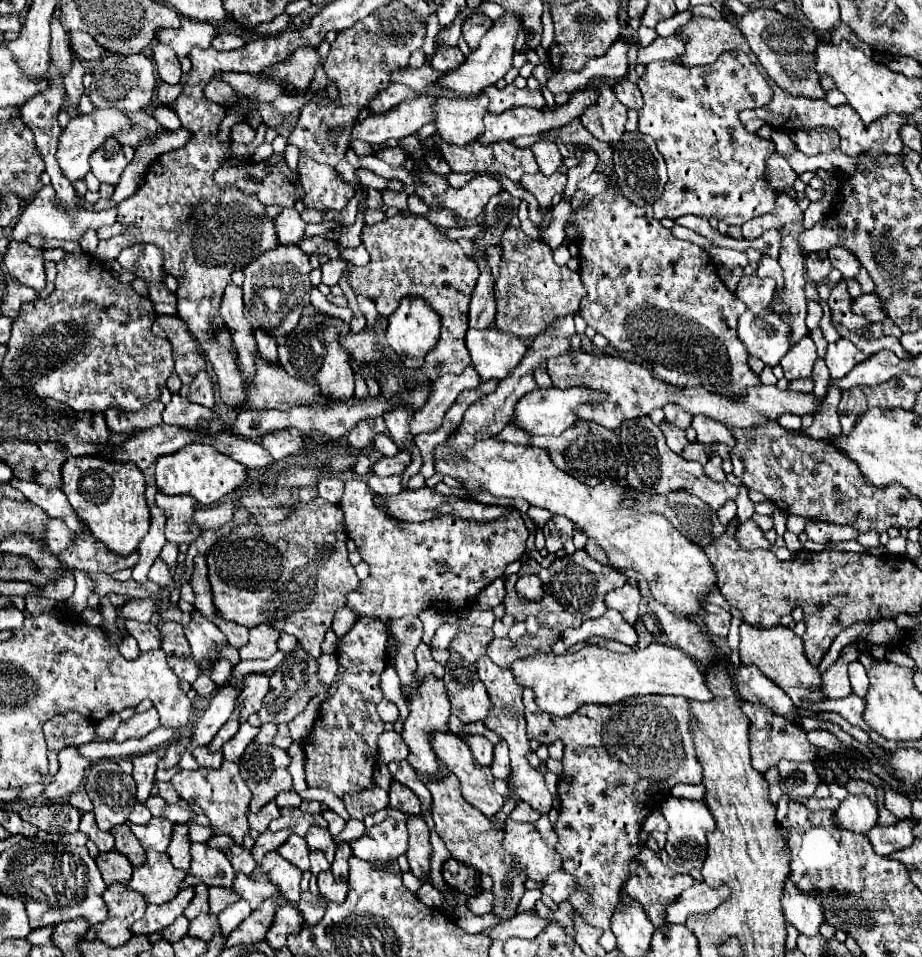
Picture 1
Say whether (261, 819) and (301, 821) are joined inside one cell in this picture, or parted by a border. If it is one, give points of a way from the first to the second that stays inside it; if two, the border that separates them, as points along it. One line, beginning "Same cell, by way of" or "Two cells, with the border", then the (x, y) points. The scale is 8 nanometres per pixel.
Two cells, with the border (269, 829), (270, 822), (272, 822), (272, 820), (275, 820), (276, 818), (279, 818), (280, 808)

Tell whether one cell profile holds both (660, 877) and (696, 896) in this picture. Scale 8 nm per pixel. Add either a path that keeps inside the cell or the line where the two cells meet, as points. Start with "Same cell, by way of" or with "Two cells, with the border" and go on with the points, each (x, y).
Two cells, with the border (669, 924), (665, 919), (666, 906), (676, 901), (677, 897), (680, 897), (684, 890), (691, 888), (695, 881)

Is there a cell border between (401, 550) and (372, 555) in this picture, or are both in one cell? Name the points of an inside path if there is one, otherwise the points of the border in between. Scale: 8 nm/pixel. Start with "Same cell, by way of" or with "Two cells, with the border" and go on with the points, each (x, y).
Same cell, by way of (386, 554)

